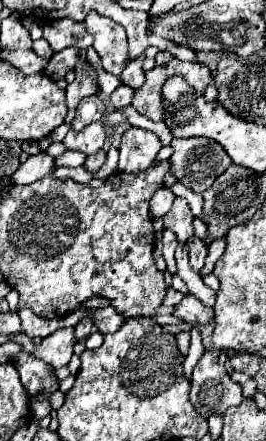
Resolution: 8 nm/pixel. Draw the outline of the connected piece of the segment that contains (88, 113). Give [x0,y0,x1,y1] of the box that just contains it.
[70,95,104,131]

